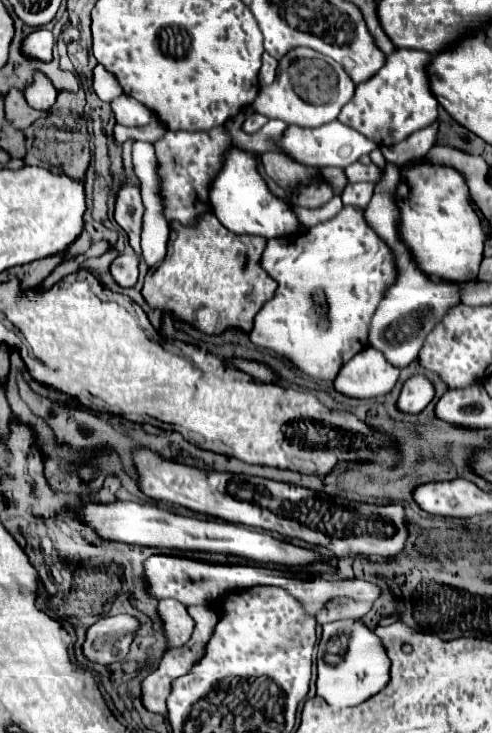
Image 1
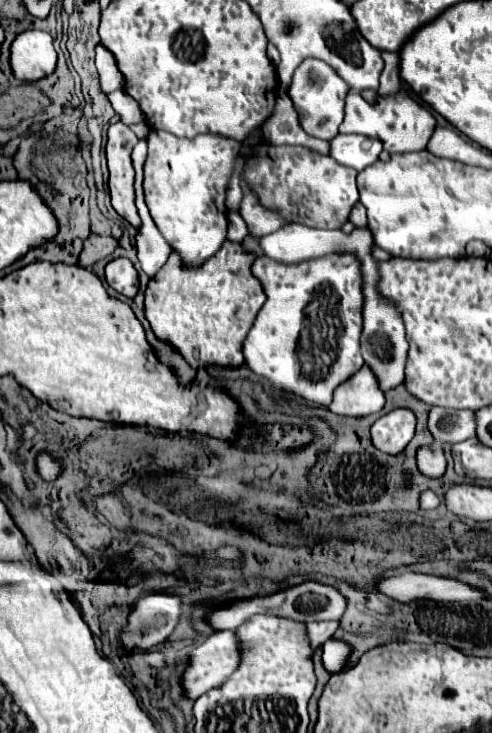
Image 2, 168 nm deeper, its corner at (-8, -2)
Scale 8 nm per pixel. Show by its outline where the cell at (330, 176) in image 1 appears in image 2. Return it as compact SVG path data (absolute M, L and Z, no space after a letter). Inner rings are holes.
M261 143L247 161L245 177L265 207L277 207L287 221L305 223L317 229L341 229L349 211L359 201L357 171L339 165L335 159L329 159L329 155L305 147L275 147L271 143Z

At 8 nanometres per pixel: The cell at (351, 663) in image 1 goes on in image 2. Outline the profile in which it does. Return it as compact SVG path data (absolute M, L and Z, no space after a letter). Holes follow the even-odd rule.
M327 639L323 645L323 665L331 675L343 673L349 669L349 659L353 655L353 647L341 639Z

